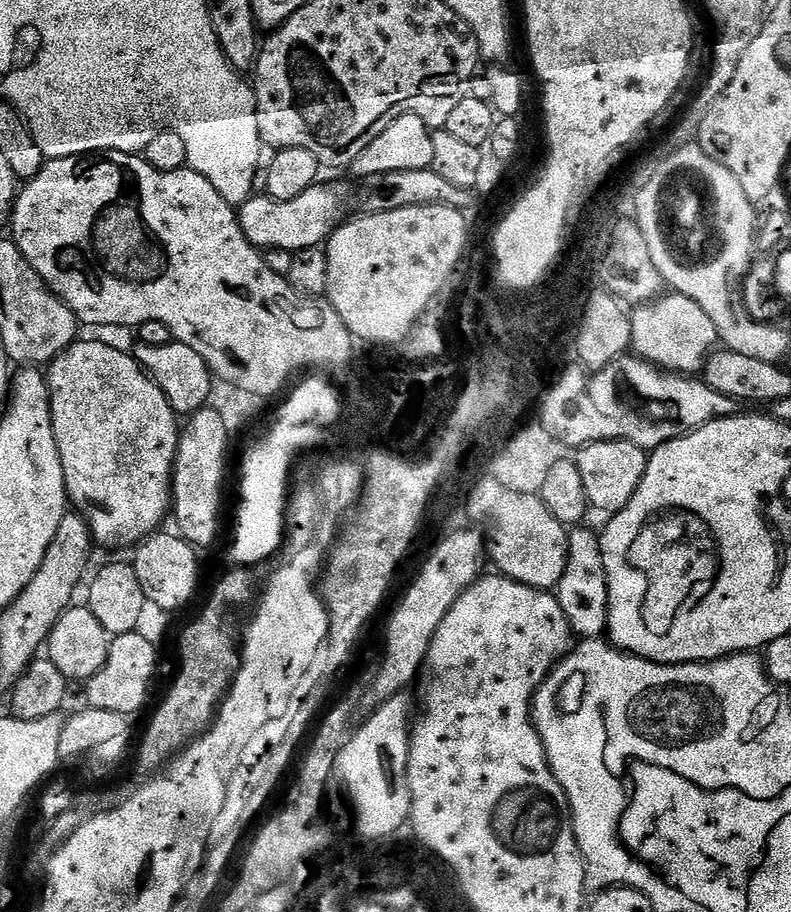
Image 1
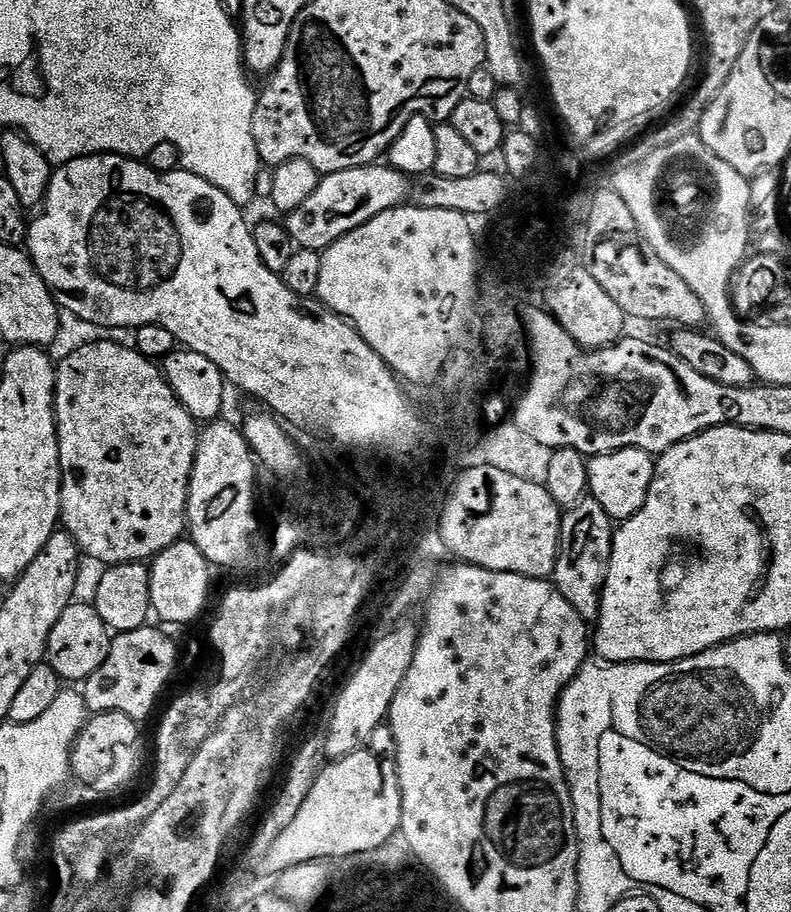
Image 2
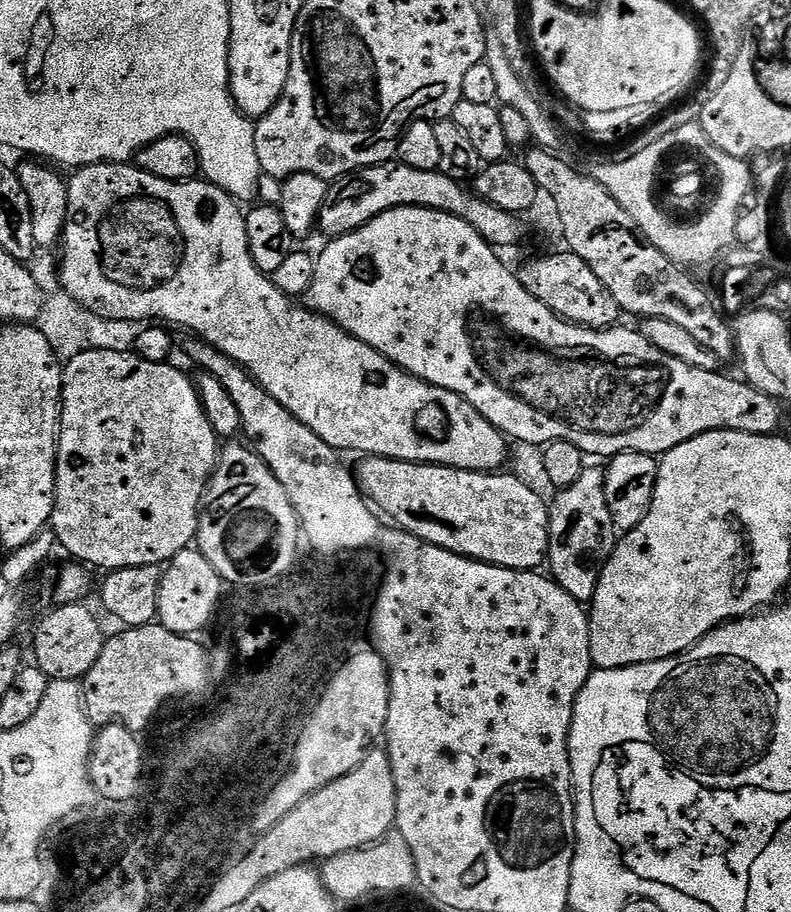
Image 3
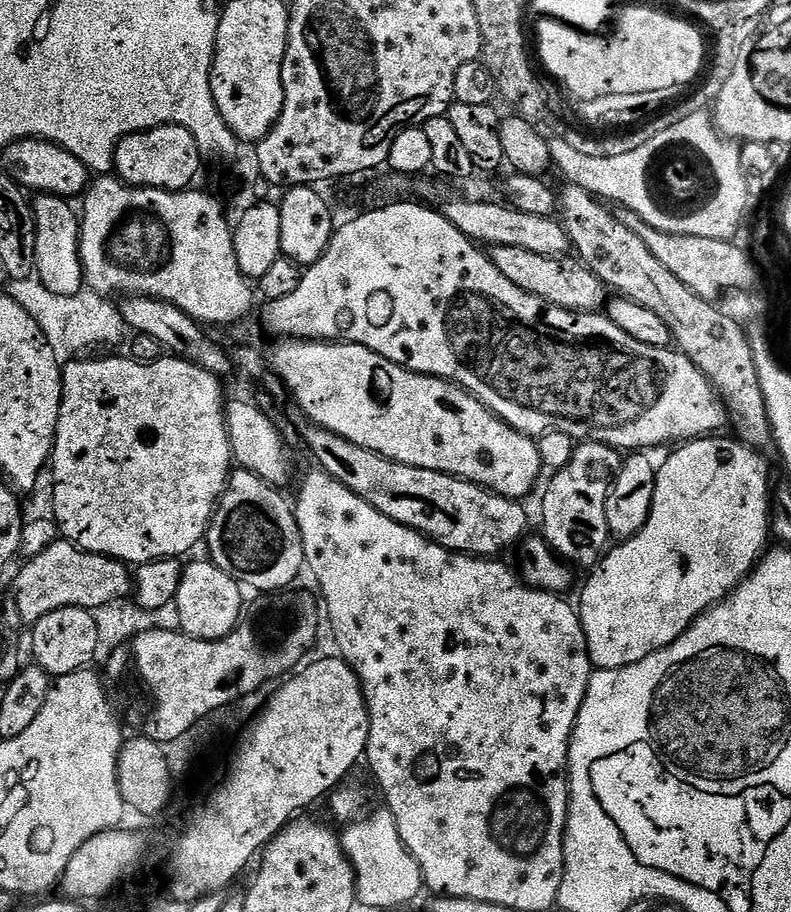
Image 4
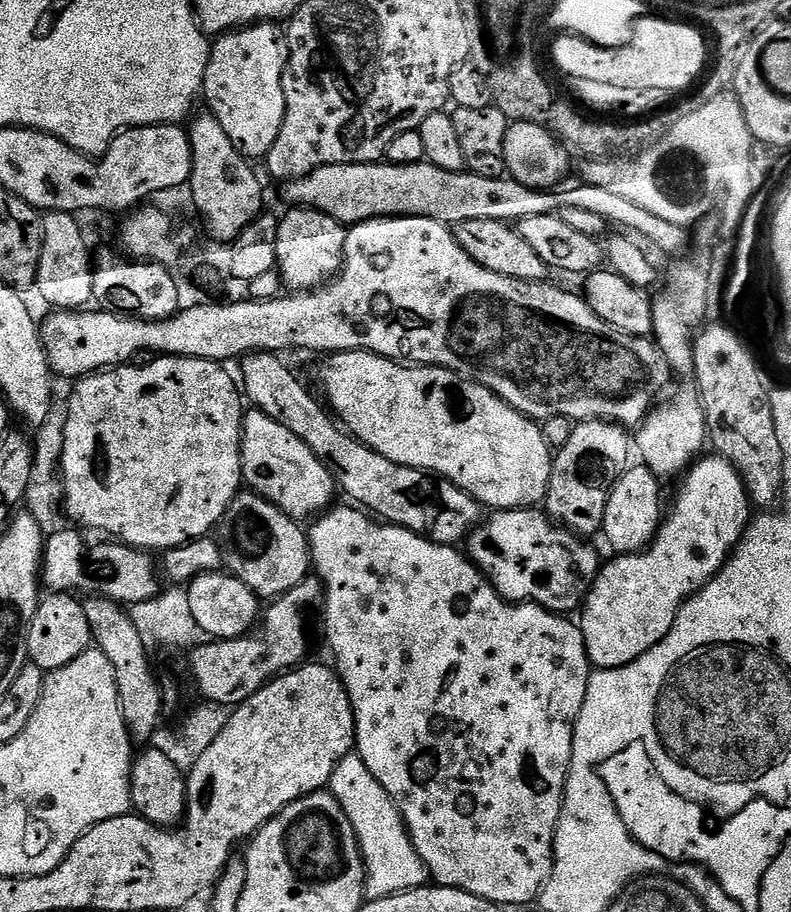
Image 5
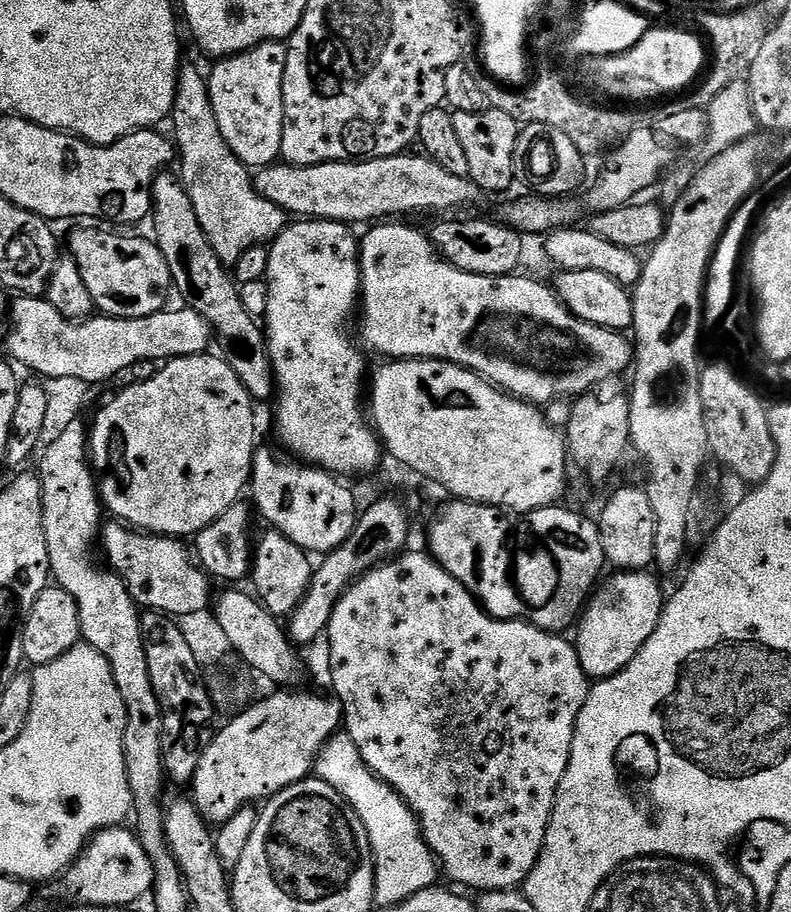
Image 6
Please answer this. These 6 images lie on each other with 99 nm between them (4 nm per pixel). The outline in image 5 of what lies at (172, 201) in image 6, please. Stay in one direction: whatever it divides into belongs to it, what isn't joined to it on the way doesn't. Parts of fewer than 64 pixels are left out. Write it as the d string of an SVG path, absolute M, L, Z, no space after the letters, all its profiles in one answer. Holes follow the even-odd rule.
M253 352L243 357L239 361L240 376L238 372L243 395L255 411L264 412L270 418L274 418L274 422L282 422L282 426L286 426L286 430L290 430L290 434L298 434L298 438L302 438L302 442L306 442L306 446L310 446L314 455L324 463L326 470L330 470L330 474L336 480L337 489L343 495L345 492L352 499L349 501L355 502L361 509L367 510L369 513L375 514L381 521L397 524L399 528L405 528L411 532L417 532L419 536L425 536L433 544L459 545L459 540L461 539L461 543L472 529L481 523L482 505L470 493L462 491L449 480L439 479L435 475L420 471L418 468L408 468L404 464L390 462L390 458L386 458L360 443L355 436L345 431L333 419L329 409L319 399L316 401L308 393L307 386L280 360L283 359L271 352Z

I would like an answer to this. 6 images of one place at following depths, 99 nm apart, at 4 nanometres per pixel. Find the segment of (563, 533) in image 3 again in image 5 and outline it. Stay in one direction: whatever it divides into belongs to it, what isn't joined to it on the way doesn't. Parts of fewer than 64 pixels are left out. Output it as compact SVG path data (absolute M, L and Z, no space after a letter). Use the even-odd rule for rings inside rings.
M586 420L572 429L566 446L555 453L548 495L542 504L555 523L576 533L581 538L592 538L604 527L608 493L628 467L628 455L633 455L634 444L623 427L606 420ZM548 507L548 508L547 508Z

